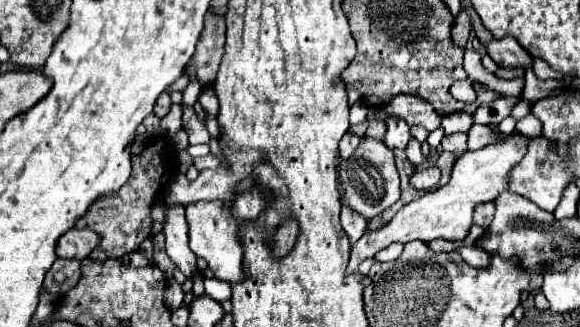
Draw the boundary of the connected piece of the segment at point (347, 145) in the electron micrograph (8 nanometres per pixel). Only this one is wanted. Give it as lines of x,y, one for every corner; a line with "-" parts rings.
345,134
345,136
341,138
341,142
339,142
339,154
341,154
341,158
347,160
347,158
355,152
355,148
359,146
359,142
361,142
359,136
355,136
355,134

